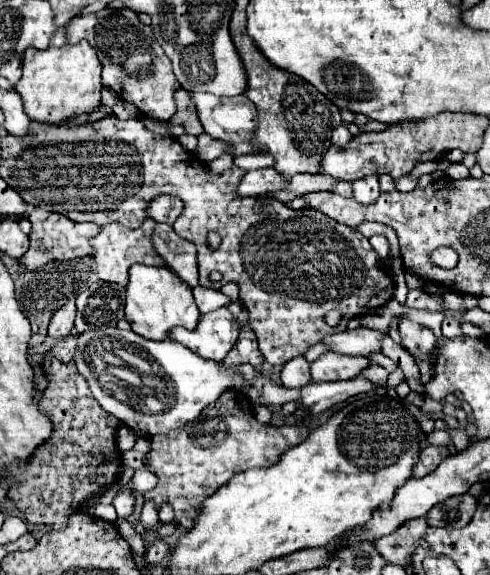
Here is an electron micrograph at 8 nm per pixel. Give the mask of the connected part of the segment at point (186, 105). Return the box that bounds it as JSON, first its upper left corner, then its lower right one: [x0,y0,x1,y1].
[169,89,203,135]

